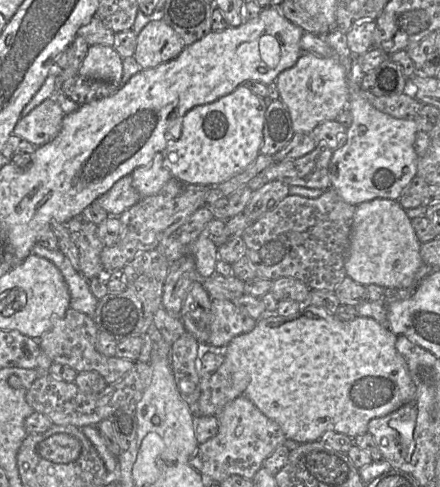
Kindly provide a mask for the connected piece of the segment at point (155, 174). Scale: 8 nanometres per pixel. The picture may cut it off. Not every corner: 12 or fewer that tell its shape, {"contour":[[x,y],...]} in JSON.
{"contour":[[162,152],[131,173],[142,198],[157,194],[173,178]]}

